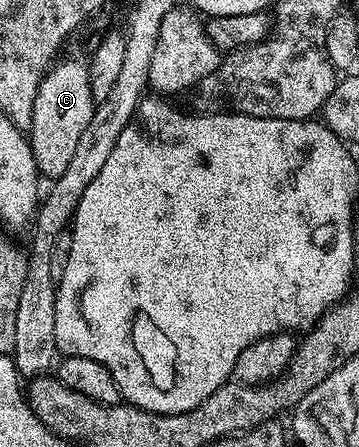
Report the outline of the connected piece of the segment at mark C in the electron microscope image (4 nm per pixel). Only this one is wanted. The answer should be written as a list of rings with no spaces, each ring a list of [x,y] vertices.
[[[58,59],[41,79],[39,90],[35,94],[31,126],[27,130],[38,173],[42,177],[49,176],[48,178],[59,177],[63,170],[67,170],[67,165],[75,154],[75,145],[87,127],[87,122],[91,122],[91,114],[95,107],[88,63],[84,59],[60,60]]]

